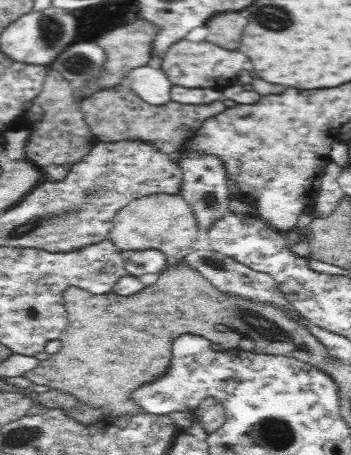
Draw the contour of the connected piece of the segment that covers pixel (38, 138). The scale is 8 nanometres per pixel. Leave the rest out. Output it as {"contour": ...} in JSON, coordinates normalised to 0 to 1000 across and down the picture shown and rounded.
{"contour":[[[142,152],[123,178],[117,202],[94,218],[125,242],[120,266],[108,277],[83,284],[88,305],[74,323],[74,354],[85,354],[103,367],[160,360],[211,360],[228,345],[251,341],[276,312],[268,308],[256,284],[236,266],[236,248],[225,226],[202,220],[211,185],[154,152]]]}

